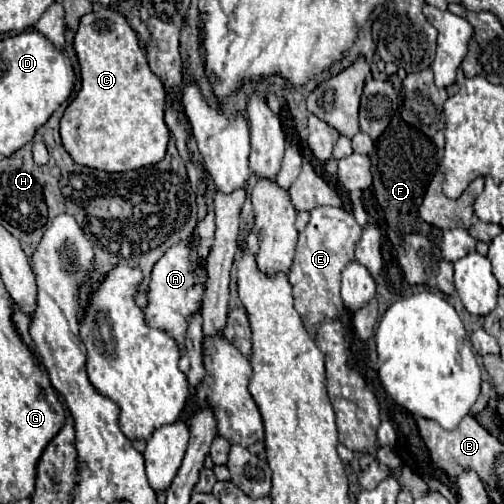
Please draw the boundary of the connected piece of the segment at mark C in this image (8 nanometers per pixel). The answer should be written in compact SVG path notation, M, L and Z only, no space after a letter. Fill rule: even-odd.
M95 5L91 13L81 17L73 47L81 67L81 89L61 117L61 139L65 151L79 165L89 165L101 171L133 171L159 163L165 157L169 143L169 129L163 121L165 87L161 79L149 69L145 51L141 49L133 27L119 11L101 9L101 5Z

